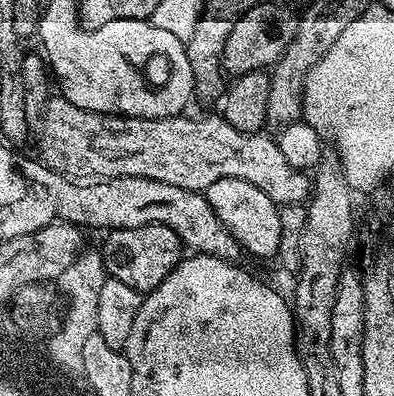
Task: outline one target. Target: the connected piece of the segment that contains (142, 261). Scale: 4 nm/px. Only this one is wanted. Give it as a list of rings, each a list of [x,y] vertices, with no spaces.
[[[146,224],[140,228],[120,228],[111,230],[110,236],[102,243],[100,256],[107,276],[116,281],[124,281],[124,285],[132,285],[140,293],[155,291],[172,273],[172,269],[183,258],[184,246],[171,228],[162,224]]]

